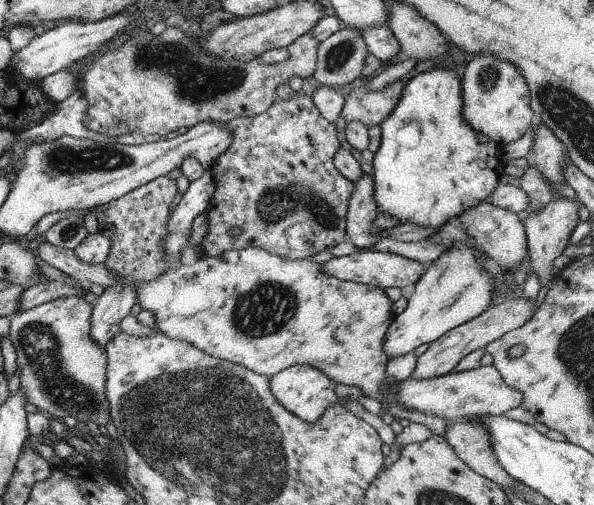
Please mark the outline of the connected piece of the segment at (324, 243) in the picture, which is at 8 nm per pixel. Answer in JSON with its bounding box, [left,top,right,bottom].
[201,95,353,261]

